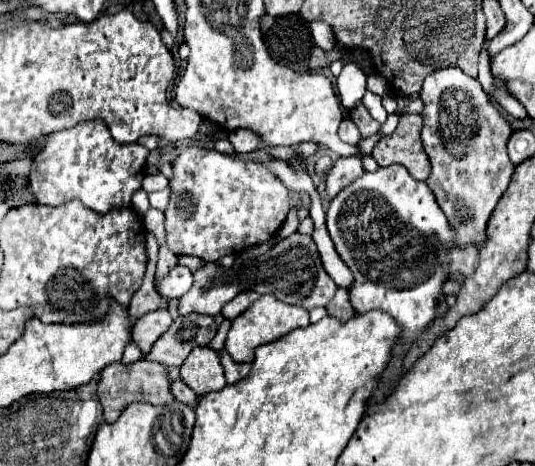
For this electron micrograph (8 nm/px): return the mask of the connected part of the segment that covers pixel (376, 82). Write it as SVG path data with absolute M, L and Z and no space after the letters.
M379 74L369 75L367 78L367 89L379 96L387 94L387 80Z

